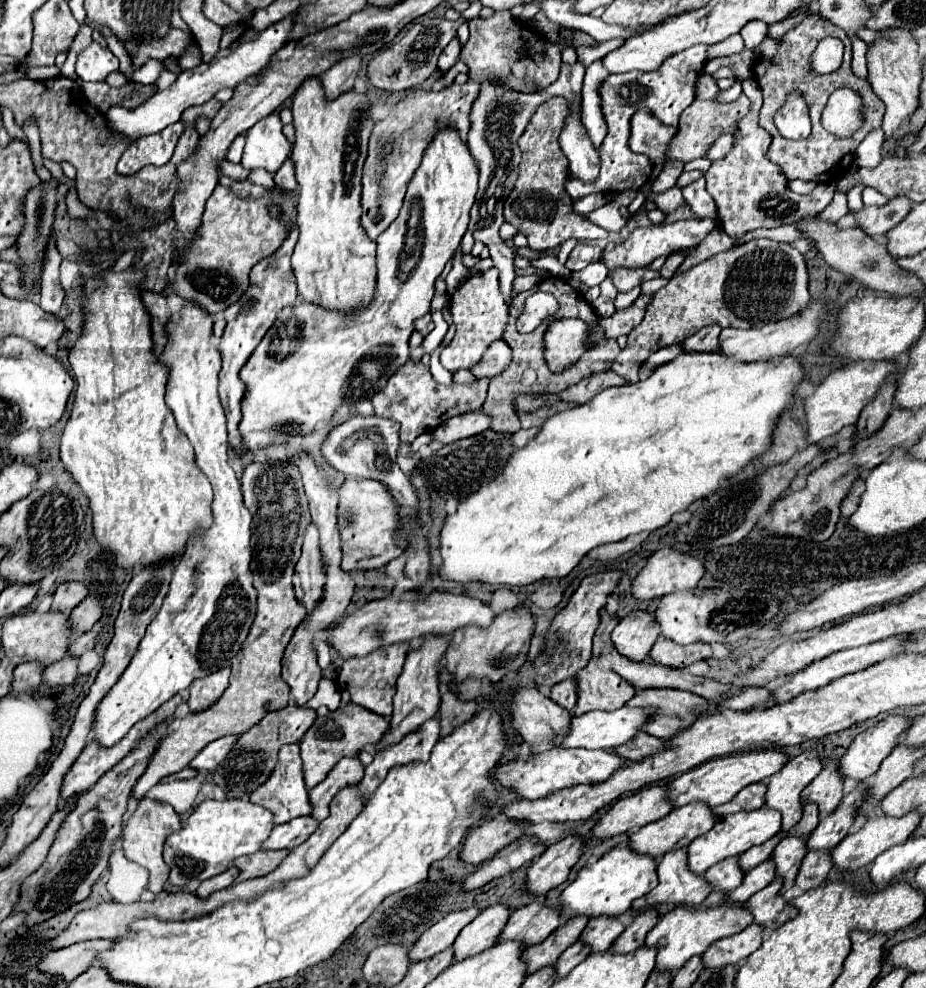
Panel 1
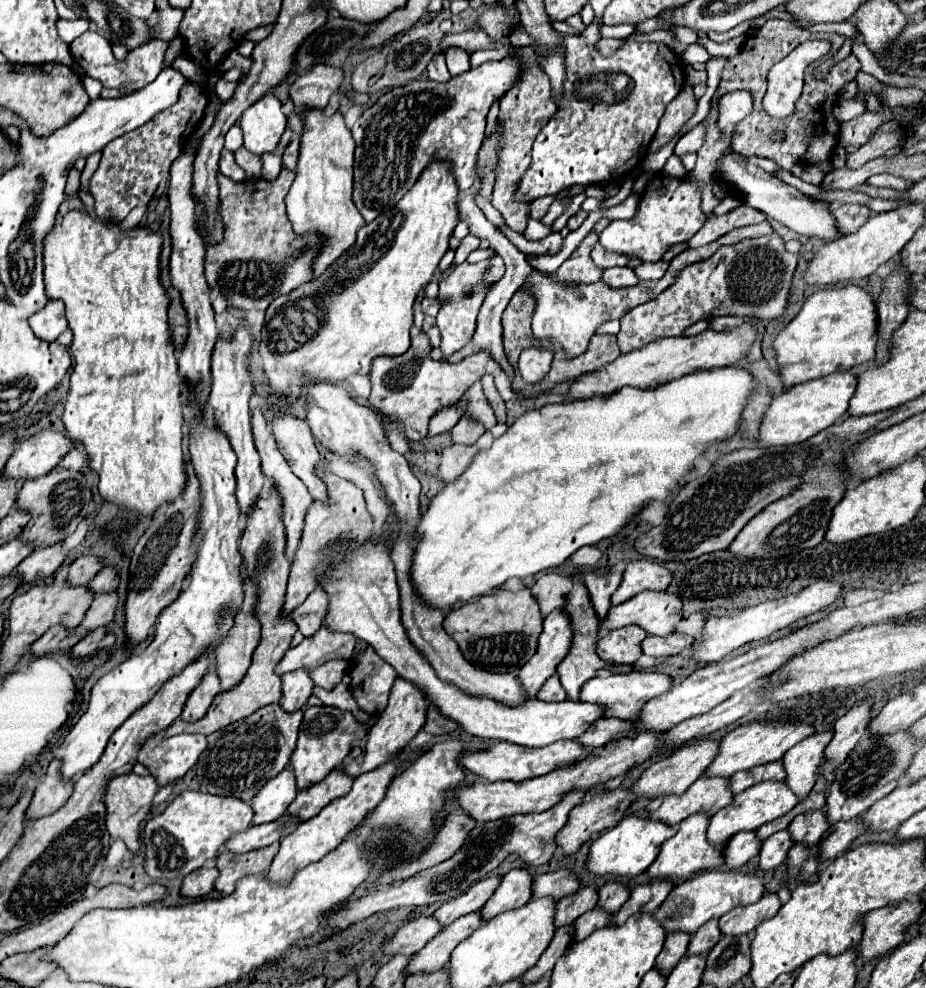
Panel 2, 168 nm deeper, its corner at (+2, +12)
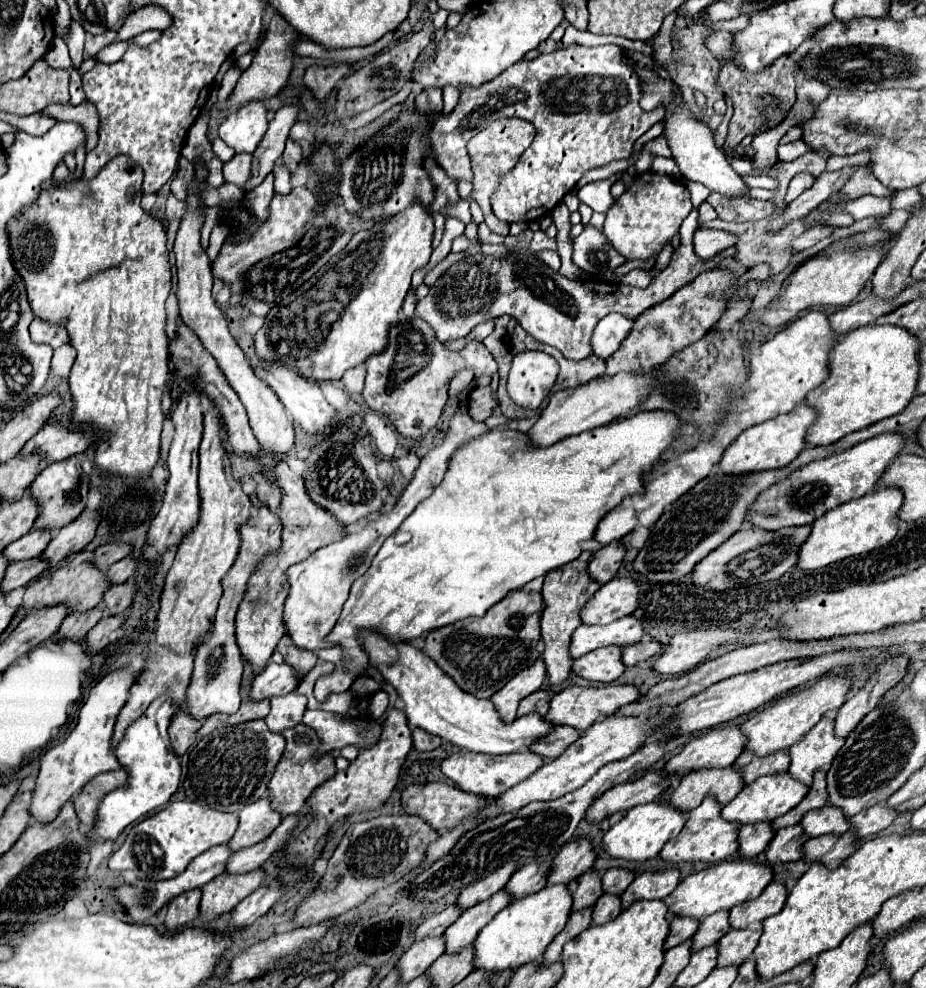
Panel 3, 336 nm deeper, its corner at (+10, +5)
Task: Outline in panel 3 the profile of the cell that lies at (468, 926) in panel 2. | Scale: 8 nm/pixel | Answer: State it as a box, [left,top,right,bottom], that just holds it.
[444,889,512,953]

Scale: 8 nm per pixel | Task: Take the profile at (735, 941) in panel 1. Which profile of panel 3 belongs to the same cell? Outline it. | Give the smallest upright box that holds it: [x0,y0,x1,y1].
[730,881,788,929]

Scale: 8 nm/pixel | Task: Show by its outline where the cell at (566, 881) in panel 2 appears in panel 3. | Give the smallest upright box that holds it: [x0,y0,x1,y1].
[548,837,596,885]

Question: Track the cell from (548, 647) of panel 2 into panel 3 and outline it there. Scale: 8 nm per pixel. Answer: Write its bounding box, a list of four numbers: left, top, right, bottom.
[490,657,546,721]

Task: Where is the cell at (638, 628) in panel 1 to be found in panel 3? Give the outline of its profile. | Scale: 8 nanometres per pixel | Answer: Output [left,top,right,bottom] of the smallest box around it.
[572,647,626,683]

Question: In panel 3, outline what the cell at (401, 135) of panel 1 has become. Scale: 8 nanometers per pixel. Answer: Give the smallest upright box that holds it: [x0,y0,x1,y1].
[340,45,662,223]

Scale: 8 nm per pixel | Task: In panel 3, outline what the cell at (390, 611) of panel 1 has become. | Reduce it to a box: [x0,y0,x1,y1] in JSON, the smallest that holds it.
[250,663,298,701]

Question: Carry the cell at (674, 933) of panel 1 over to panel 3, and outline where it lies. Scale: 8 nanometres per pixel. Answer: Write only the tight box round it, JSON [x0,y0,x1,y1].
[670,859,774,919]

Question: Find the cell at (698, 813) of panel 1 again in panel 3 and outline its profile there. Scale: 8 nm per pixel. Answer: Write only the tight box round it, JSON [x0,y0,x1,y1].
[672,767,744,811]

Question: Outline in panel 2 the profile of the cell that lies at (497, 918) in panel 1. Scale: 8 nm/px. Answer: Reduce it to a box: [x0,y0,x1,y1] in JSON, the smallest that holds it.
[480,868,532,922]

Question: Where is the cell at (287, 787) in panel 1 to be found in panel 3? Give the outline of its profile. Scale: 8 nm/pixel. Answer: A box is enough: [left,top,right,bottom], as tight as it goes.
[228,797,282,851]

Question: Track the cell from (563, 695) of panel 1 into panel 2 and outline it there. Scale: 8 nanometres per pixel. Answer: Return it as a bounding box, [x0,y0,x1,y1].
[536,676,566,702]

